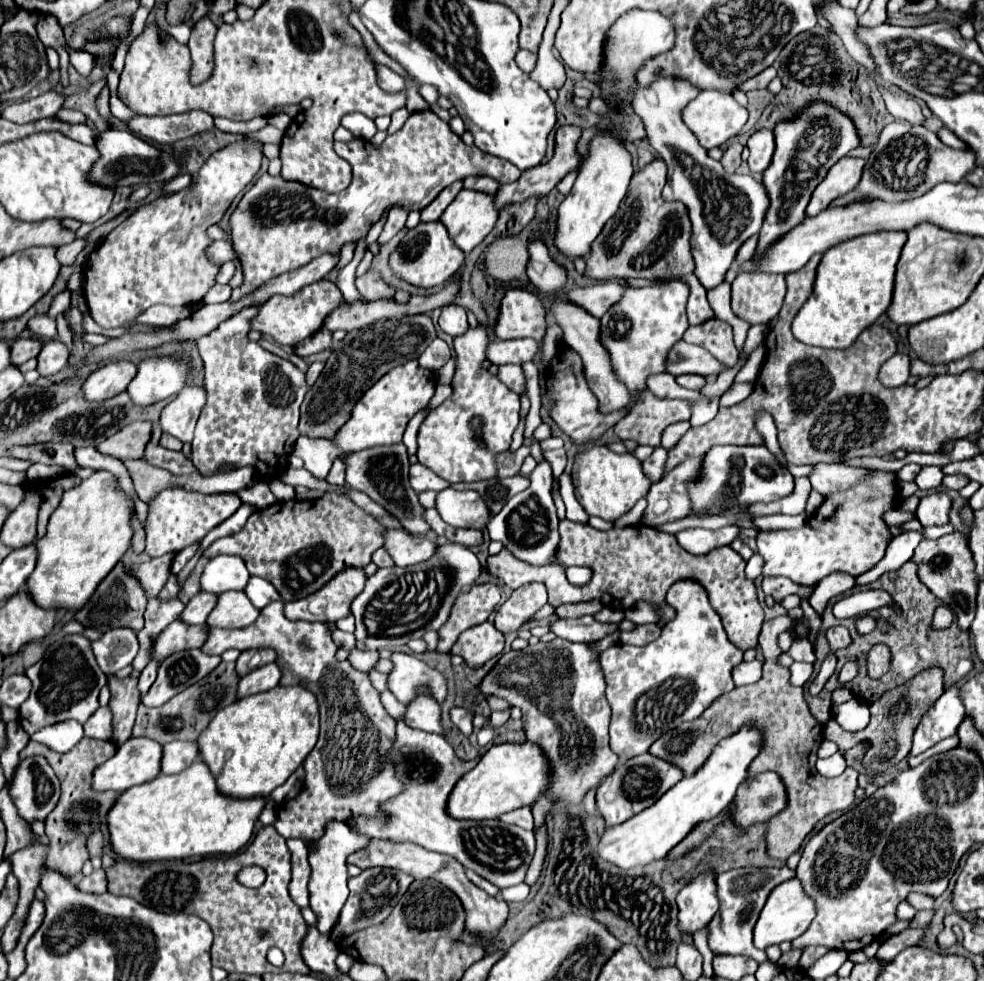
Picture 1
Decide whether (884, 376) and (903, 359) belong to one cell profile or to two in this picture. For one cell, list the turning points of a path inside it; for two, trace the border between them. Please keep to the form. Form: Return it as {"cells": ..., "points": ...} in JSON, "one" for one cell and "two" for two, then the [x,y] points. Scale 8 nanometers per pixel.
{"cells":"one","points":[[893,369]]}

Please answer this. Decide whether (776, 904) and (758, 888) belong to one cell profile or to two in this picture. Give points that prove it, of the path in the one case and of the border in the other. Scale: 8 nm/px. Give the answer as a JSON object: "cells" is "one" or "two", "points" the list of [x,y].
{"cells":"two","points":[[765,950],[756,948],[753,941],[753,929],[758,921],[760,912],[770,892],[778,884],[797,877]]}

